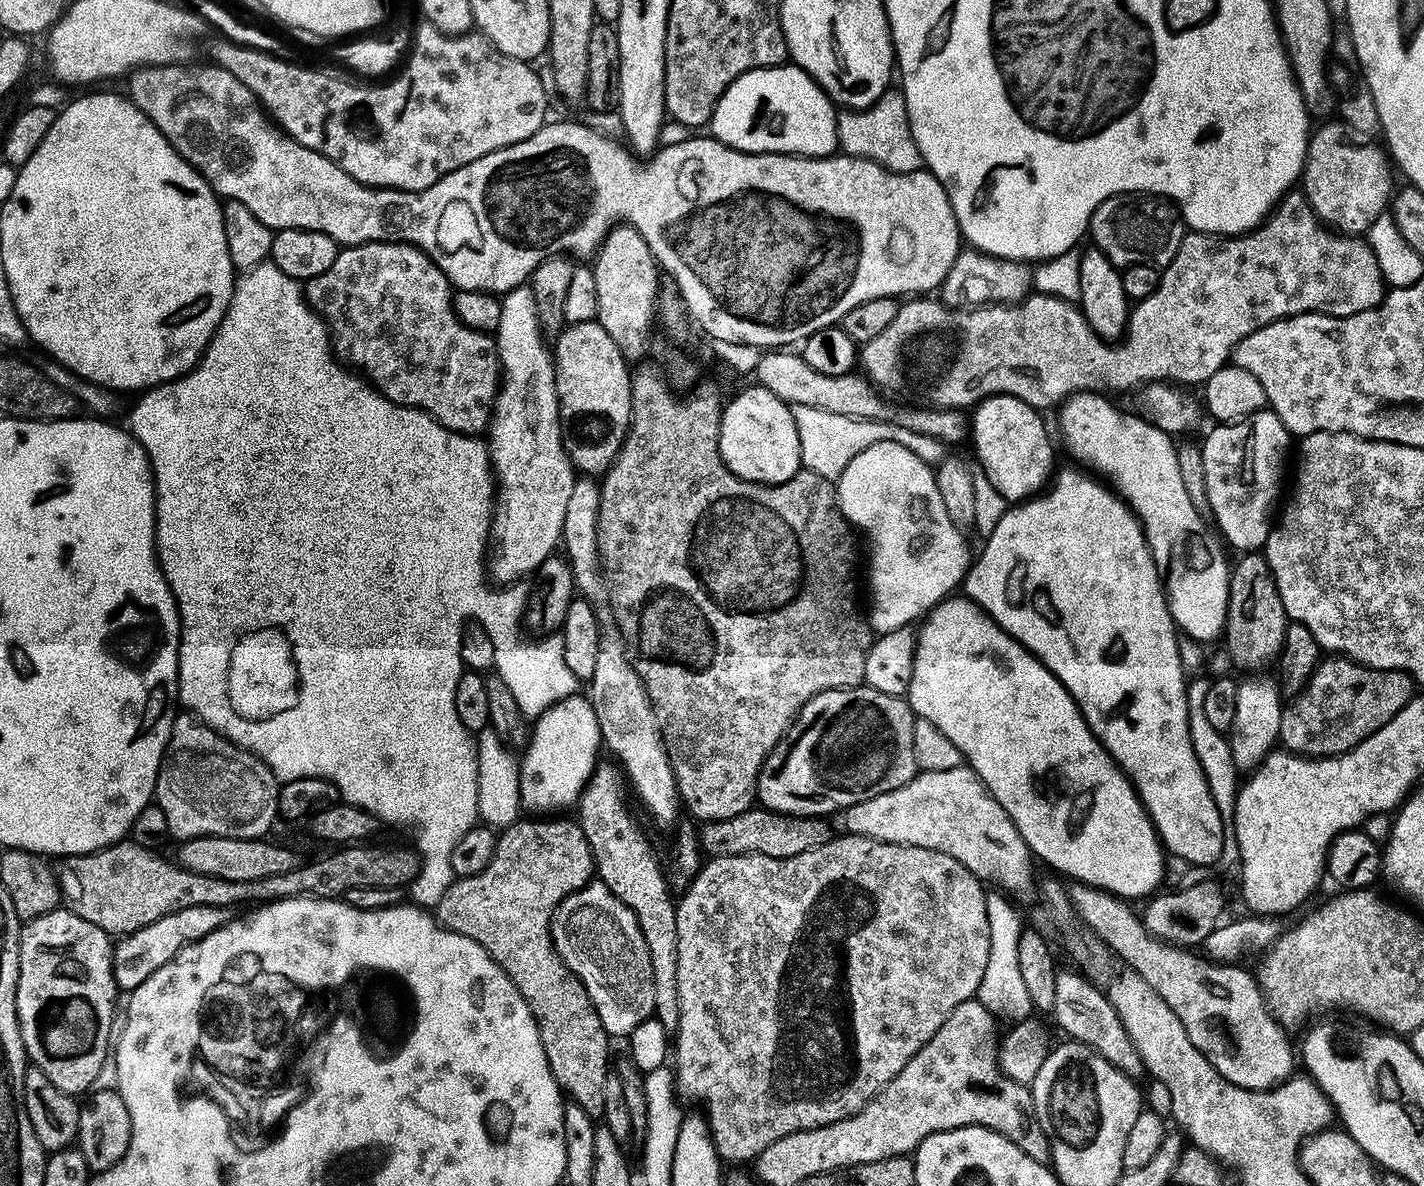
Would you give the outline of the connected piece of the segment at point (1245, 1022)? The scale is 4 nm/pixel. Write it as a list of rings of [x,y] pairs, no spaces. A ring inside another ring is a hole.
[[[1073,881],[1067,885],[1067,890],[1077,919],[1081,919],[1085,923],[1084,926],[1099,937],[1114,956],[1117,955],[1125,963],[1125,967],[1139,974],[1142,980],[1174,1010],[1191,1044],[1227,1081],[1244,1089],[1262,1090],[1274,1088],[1293,1075],[1294,1052],[1288,1038],[1289,1033],[1273,1017],[1255,975],[1249,969],[1244,970],[1244,966],[1240,964],[1222,964],[1202,956],[1200,958],[1190,953],[1193,951],[1189,949],[1157,940],[1145,930],[1141,917],[1137,913],[1134,914],[1125,899],[1103,888]]]

